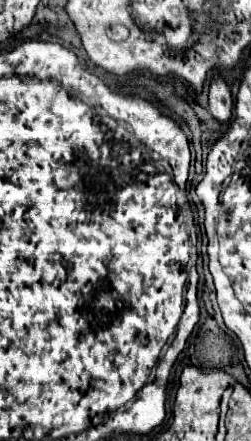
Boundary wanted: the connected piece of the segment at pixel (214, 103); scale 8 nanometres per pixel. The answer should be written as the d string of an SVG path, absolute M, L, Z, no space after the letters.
M215 76L209 86L209 110L211 110L213 118L219 120L221 124L227 124L231 118L233 96L231 96L227 82L219 76Z

